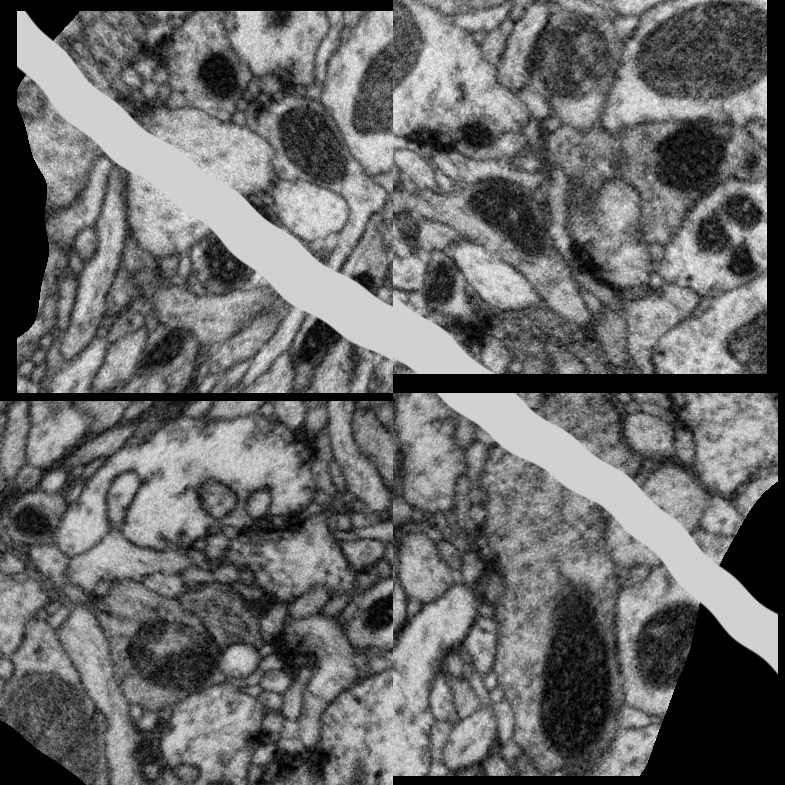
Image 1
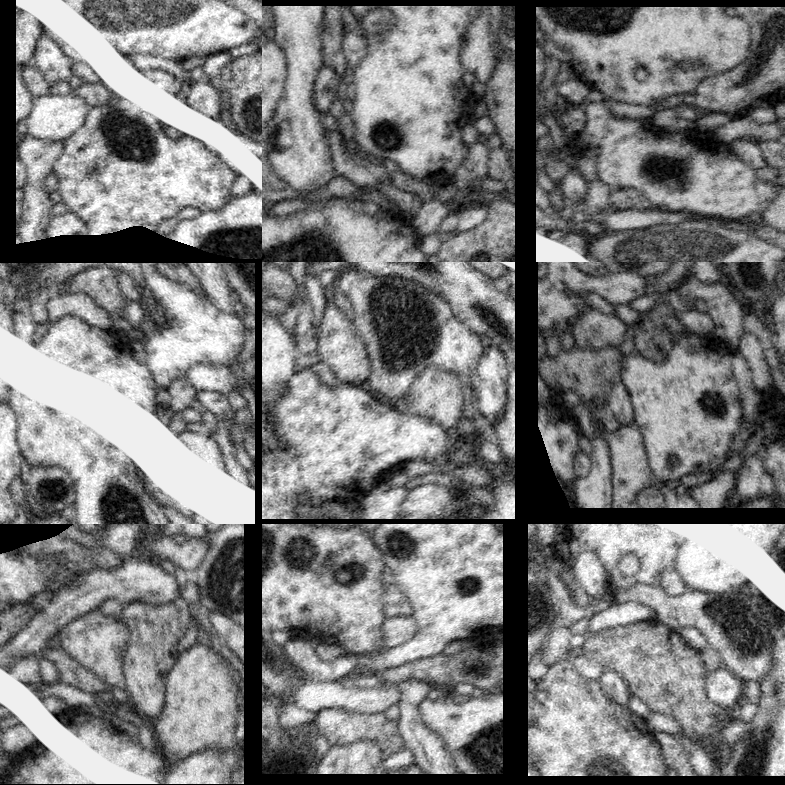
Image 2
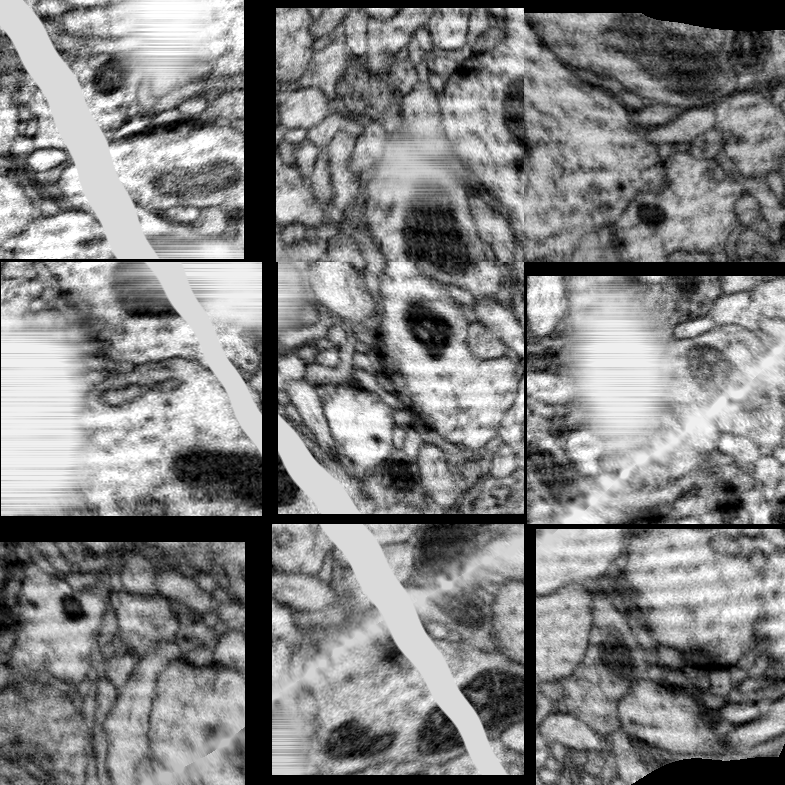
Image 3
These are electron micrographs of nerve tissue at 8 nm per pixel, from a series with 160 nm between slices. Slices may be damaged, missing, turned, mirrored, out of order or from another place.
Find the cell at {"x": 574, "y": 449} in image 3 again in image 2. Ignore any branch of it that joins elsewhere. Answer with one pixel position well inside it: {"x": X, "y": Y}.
{"x": 722, "y": 687}

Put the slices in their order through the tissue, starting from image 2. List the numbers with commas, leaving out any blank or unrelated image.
2, 3, 1

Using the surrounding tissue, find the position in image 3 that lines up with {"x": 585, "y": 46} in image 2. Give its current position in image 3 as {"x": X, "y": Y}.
{"x": 229, "y": 429}

